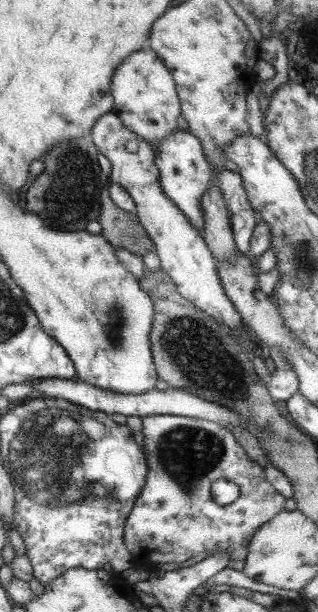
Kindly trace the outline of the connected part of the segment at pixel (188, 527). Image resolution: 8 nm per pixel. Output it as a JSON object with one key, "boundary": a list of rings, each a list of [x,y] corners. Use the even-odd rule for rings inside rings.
{"boundary":[[[149,415],[141,417],[141,421],[142,454],[147,464],[147,473],[123,529],[123,543],[132,557],[131,568],[150,574],[157,570],[159,564],[180,565],[190,556],[201,553],[206,556],[227,554],[231,562],[245,560],[245,538],[250,538],[257,529],[284,510],[285,498],[265,479],[263,468],[245,454],[231,432],[215,422],[176,415]],[[219,478],[238,485],[240,494],[229,505],[217,505],[211,499],[210,485]]]}

